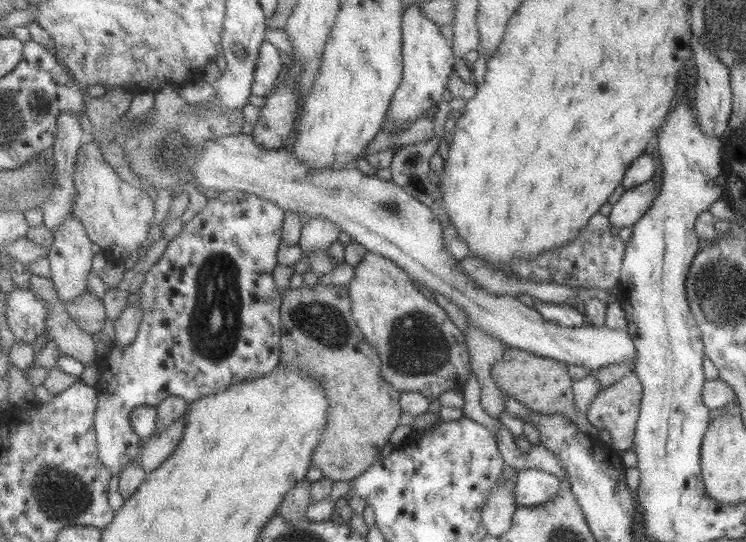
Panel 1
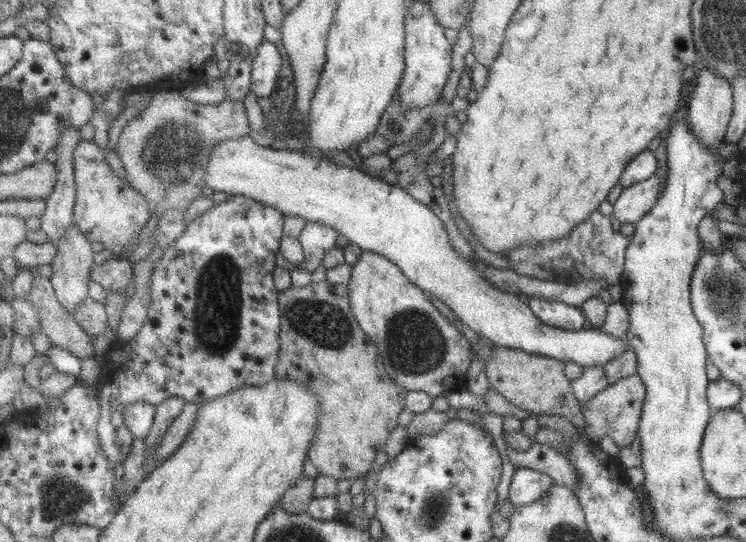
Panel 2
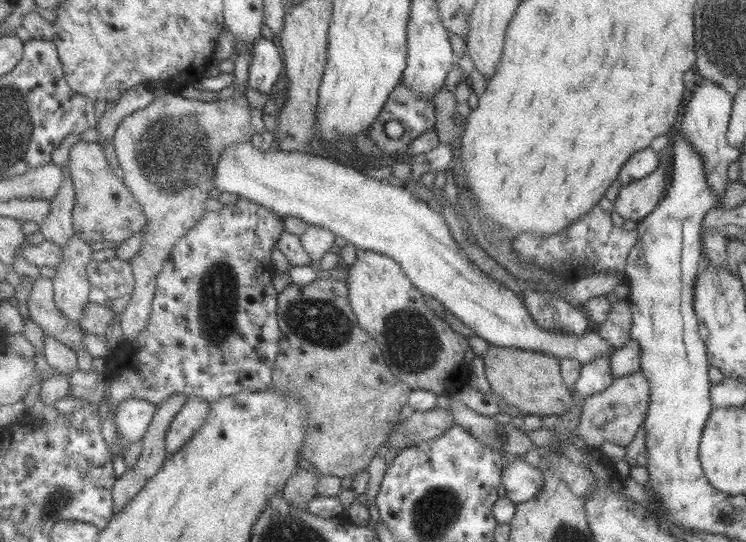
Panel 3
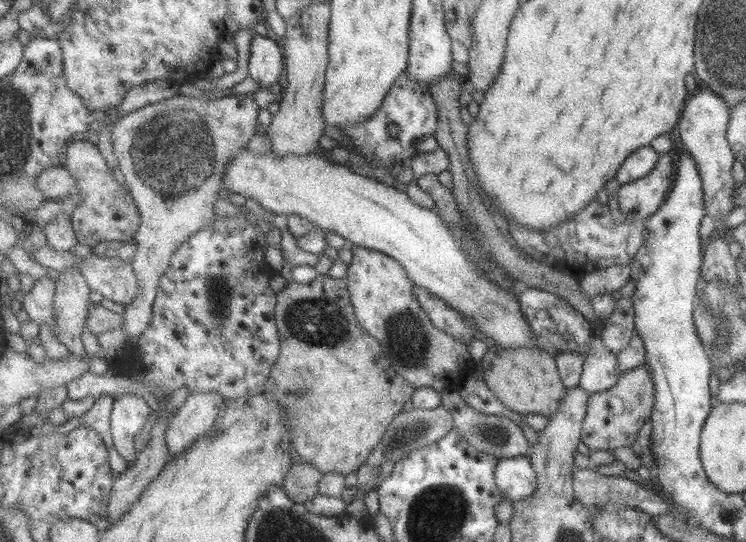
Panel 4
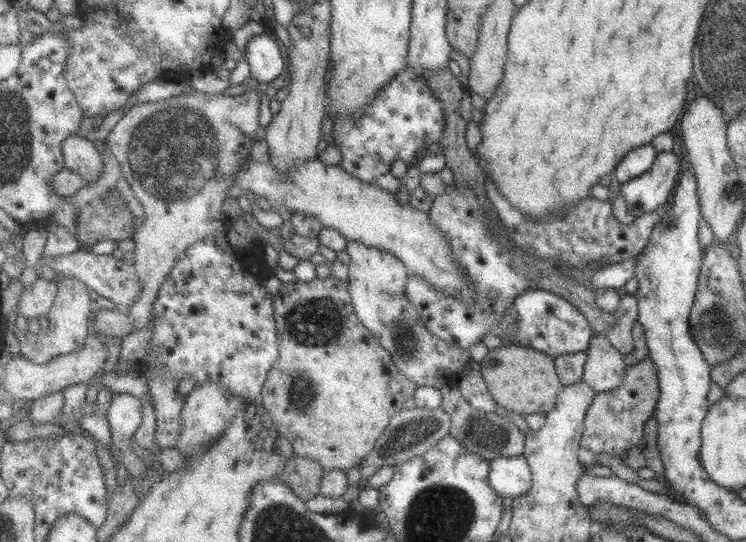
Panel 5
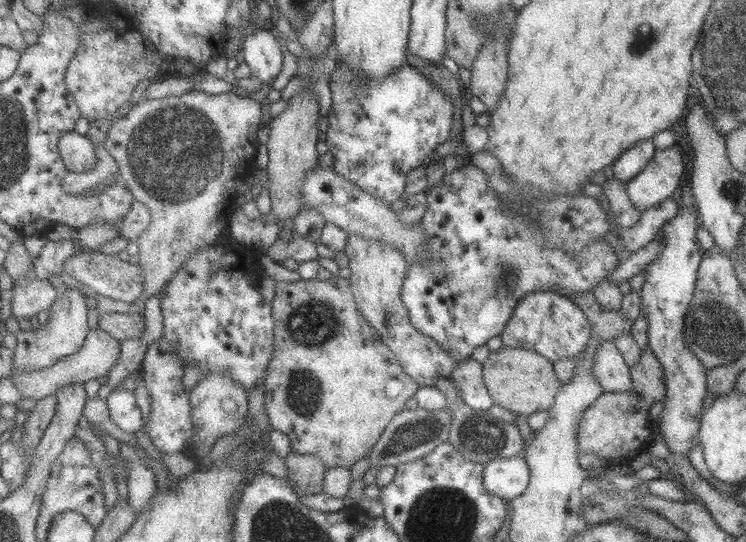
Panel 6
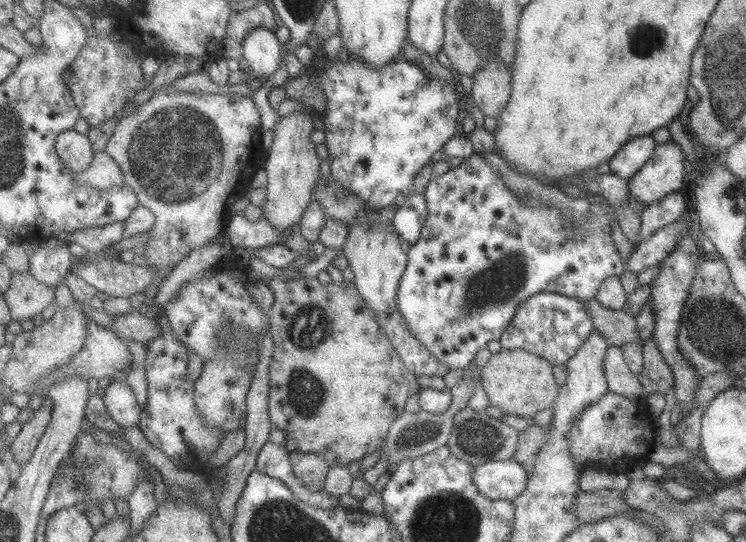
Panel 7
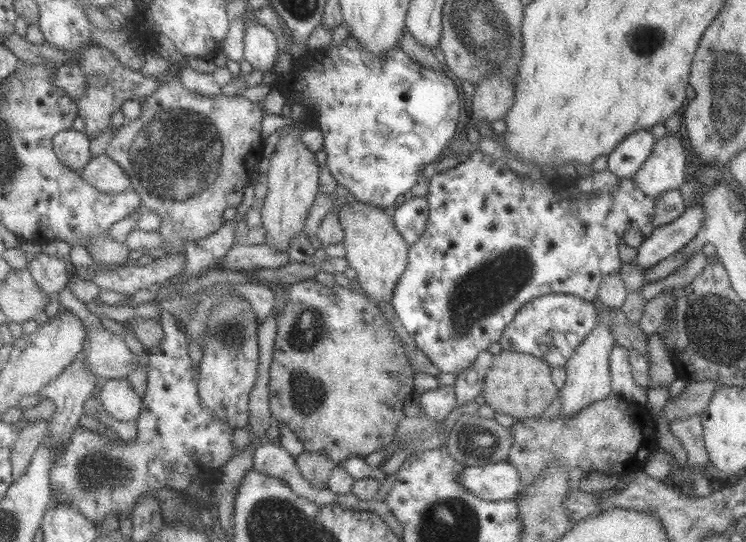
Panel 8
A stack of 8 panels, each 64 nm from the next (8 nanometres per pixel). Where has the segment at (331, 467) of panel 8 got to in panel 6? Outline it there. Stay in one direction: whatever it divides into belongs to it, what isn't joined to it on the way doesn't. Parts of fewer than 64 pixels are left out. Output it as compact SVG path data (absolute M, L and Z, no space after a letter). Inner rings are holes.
M291 450L286 461L288 464L287 480L297 488L299 494L312 495L324 490L329 468L320 456L301 454Z

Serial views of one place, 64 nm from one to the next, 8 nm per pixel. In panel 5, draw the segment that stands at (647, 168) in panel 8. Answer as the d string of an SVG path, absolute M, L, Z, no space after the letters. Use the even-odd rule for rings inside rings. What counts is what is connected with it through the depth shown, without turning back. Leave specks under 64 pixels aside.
M659 151L649 171L622 183L619 192L634 218L660 207L671 198L683 163L673 151Z

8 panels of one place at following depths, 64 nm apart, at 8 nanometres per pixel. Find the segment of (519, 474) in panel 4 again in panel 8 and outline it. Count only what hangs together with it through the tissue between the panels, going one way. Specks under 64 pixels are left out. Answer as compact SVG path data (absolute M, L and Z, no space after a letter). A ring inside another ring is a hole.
M508 459L483 466L468 466L458 478L471 494L483 500L517 500L522 493L522 477Z

